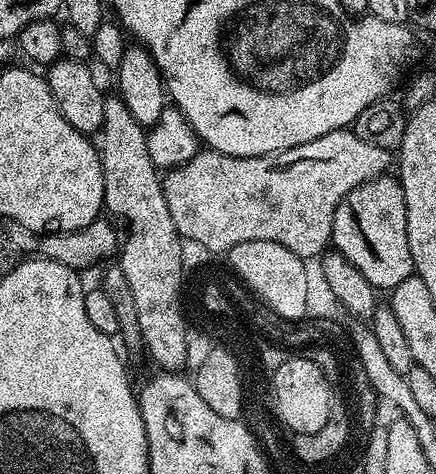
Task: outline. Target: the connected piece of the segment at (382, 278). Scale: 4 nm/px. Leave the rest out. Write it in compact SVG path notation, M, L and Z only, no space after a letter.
M385 174L350 190L340 201L332 223L331 243L371 282L376 290L391 290L414 275L406 234L406 202L399 179Z

